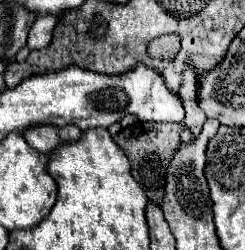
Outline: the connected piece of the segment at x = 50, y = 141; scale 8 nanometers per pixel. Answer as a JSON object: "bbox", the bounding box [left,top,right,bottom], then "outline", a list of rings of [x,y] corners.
{"bbox":[21,124,81,154],"outline":[[[39,124],[39,126],[29,126],[27,130],[21,132],[21,136],[27,140],[31,148],[37,148],[43,154],[49,154],[53,148],[57,148],[63,142],[73,142],[81,136],[79,128],[69,124],[65,128],[51,126],[51,124]]]}

